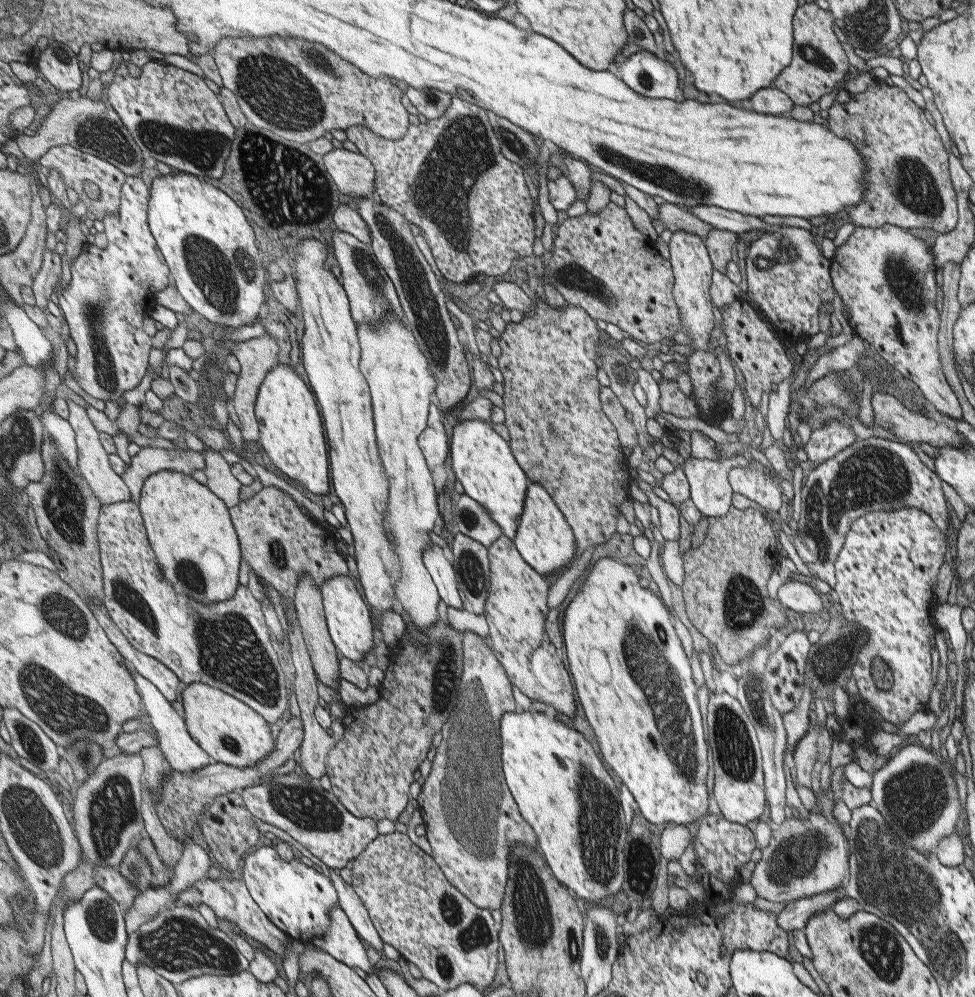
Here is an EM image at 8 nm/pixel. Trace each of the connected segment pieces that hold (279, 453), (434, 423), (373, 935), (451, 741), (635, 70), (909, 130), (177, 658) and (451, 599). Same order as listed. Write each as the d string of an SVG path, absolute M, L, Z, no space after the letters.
M279 364L265 377L256 402L256 415L261 431L259 443L272 464L311 493L328 495L331 465L326 426L314 390L295 368Z
M431 404L428 408L425 430L422 430L417 438L417 444L425 456L429 470L443 465L447 458L447 436L443 430L442 416L442 412Z
M331 871L331 877L339 893L341 908L348 914L357 936L381 953L383 942L372 925L366 908L354 893L351 883L347 884L339 873Z
M465 631L462 633L461 647L463 663L459 690L463 686L463 704L459 704L459 716L451 720L455 728L439 736L439 748L435 748L439 756L435 756L435 762L431 762L431 772L423 782L417 802L421 806L419 812L426 830L425 837L431 848L431 856L436 860L446 879L473 904L479 908L488 908L490 911L501 907L505 895L509 846L513 846L515 842L535 846L537 842L535 832L519 816L517 802L509 792L501 768L502 738L499 734L499 725L506 712L513 711L513 708L518 711L519 700L515 700L515 685L495 658L493 651L485 645L483 637Z
M641 49L627 56L617 64L617 72L627 80L629 88L635 88L635 92L643 96L667 100L675 100L679 96L677 72L669 62L655 58L649 51Z
M882 82L872 83L865 91L849 96L847 102L834 101L828 108L827 128L831 129L835 137L851 142L867 166L863 176L862 199L859 204L844 208L849 222L855 227L877 228L891 224L902 229L926 228L941 234L954 230L958 212L956 192L953 192L949 182L947 152L929 118L923 116L923 111L905 96L901 88L885 86Z
M122 501L102 506L98 533L106 590L103 604L108 608L111 619L135 648L166 664L182 680L182 684L205 683L223 689L231 696L246 701L270 723L279 722L289 708L287 688L291 687L291 680L283 674L283 666L279 654L273 648L272 633L265 622L261 602L253 597L246 586L239 588L232 600L218 603L202 603L179 592L164 580L164 572L146 530L137 503Z
M429 544L423 550L422 563L430 574L440 599L443 600L447 607L461 609L462 600L456 587L453 566L445 559L441 548L435 544Z

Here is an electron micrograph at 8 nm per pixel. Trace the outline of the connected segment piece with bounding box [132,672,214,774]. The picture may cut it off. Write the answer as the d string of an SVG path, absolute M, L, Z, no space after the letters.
M132 672L132 674L138 684L138 691L142 694L145 715L150 717L160 740L159 746L162 748L162 755L167 758L175 772L188 774L210 766L214 761L209 757L209 753L191 736L186 717L181 716L175 710L173 703L150 680L138 672Z

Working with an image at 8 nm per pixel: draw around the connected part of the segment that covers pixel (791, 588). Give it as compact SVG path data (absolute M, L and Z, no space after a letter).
M795 578L777 589L779 602L785 608L802 614L818 613L823 608L824 597L815 594L807 581L800 583Z

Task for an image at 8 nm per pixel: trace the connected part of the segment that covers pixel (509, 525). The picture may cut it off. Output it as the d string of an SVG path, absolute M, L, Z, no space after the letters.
M479 419L460 421L452 429L450 453L451 468L455 480L463 487L463 494L482 505L483 510L489 514L491 520L494 520L495 524L498 524L499 528L502 529L503 535L512 540L524 504L527 480L525 480L523 470L517 466L516 458L510 451L509 442L499 432L495 432L490 421L486 422Z

